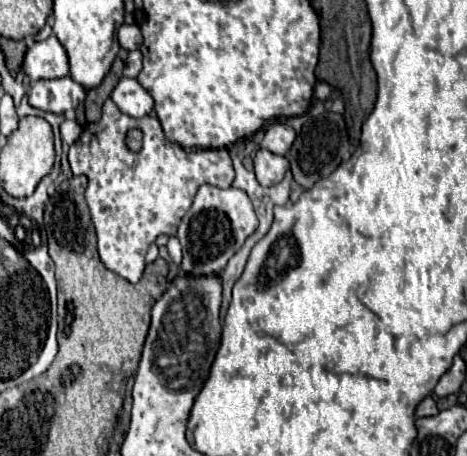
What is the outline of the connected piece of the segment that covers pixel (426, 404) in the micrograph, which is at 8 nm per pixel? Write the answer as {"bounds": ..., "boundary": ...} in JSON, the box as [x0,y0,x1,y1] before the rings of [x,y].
{"bounds":[416,397,438,417],"boundary":[[[432,397],[422,399],[422,403],[416,409],[416,417],[430,417],[430,415],[436,415],[436,413],[438,413],[438,407],[436,407],[436,401]]]}

